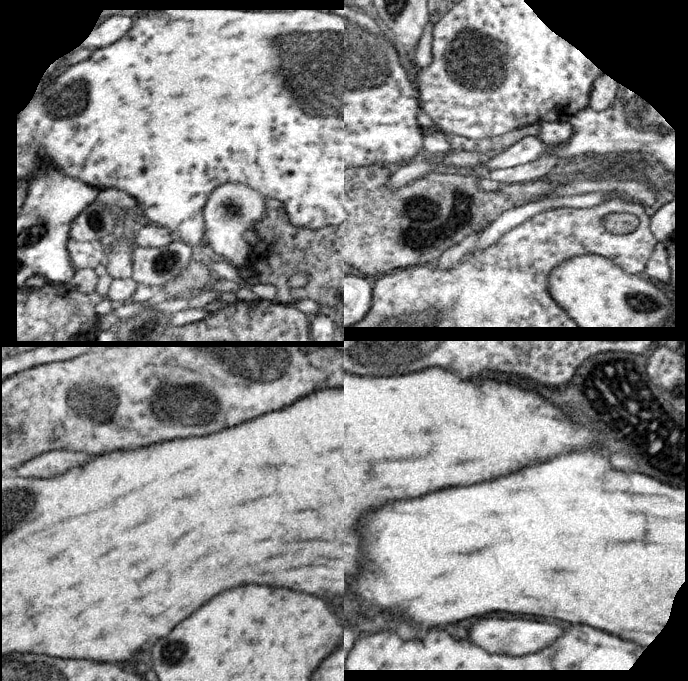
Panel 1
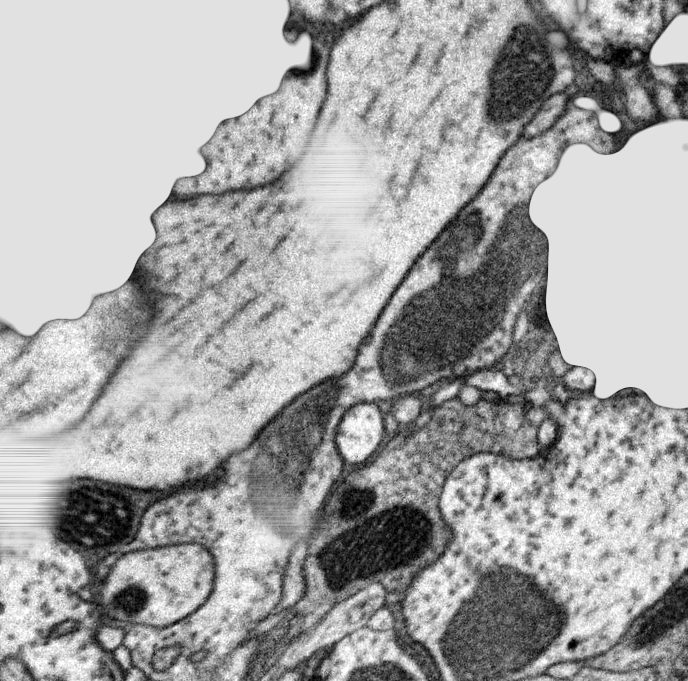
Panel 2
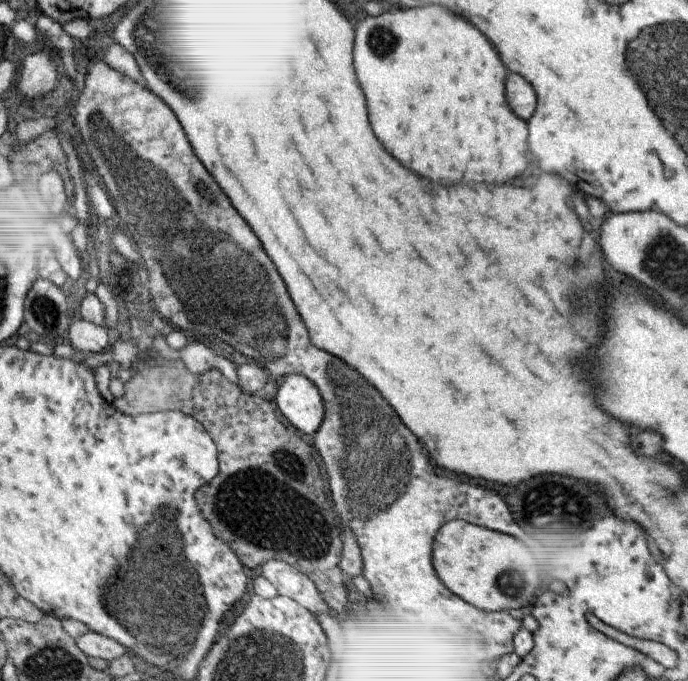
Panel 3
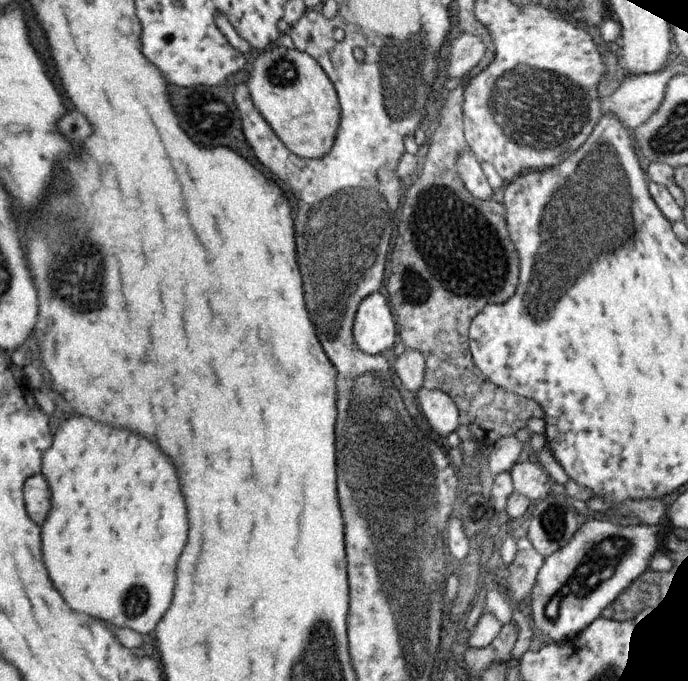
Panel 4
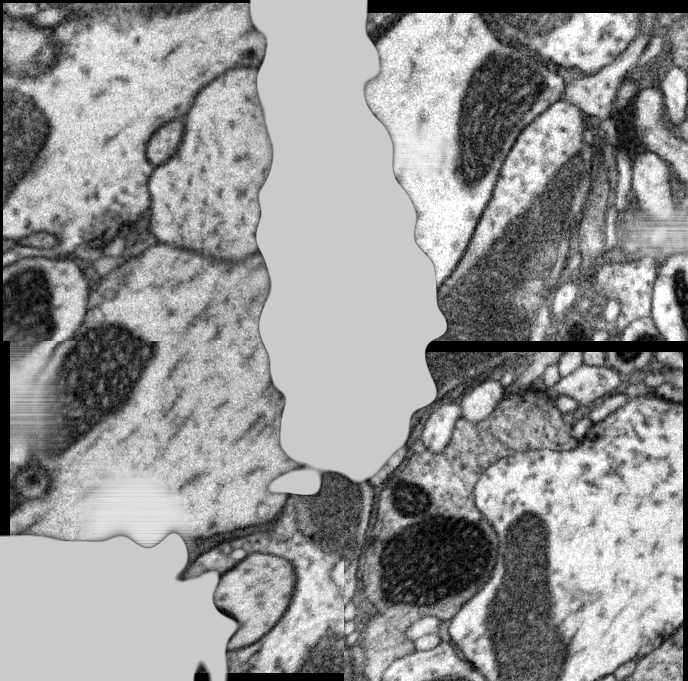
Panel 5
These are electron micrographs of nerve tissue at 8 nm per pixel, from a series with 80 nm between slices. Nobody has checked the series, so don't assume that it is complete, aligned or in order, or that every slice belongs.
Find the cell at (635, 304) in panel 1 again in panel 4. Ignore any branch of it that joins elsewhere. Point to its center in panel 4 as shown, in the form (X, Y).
(298, 100)

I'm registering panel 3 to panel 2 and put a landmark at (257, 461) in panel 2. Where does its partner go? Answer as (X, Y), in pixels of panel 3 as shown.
(403, 438)

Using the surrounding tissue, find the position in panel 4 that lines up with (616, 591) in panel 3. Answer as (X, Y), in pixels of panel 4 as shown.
(184, 10)

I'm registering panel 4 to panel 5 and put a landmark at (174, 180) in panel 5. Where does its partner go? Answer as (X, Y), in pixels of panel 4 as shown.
(64, 472)

